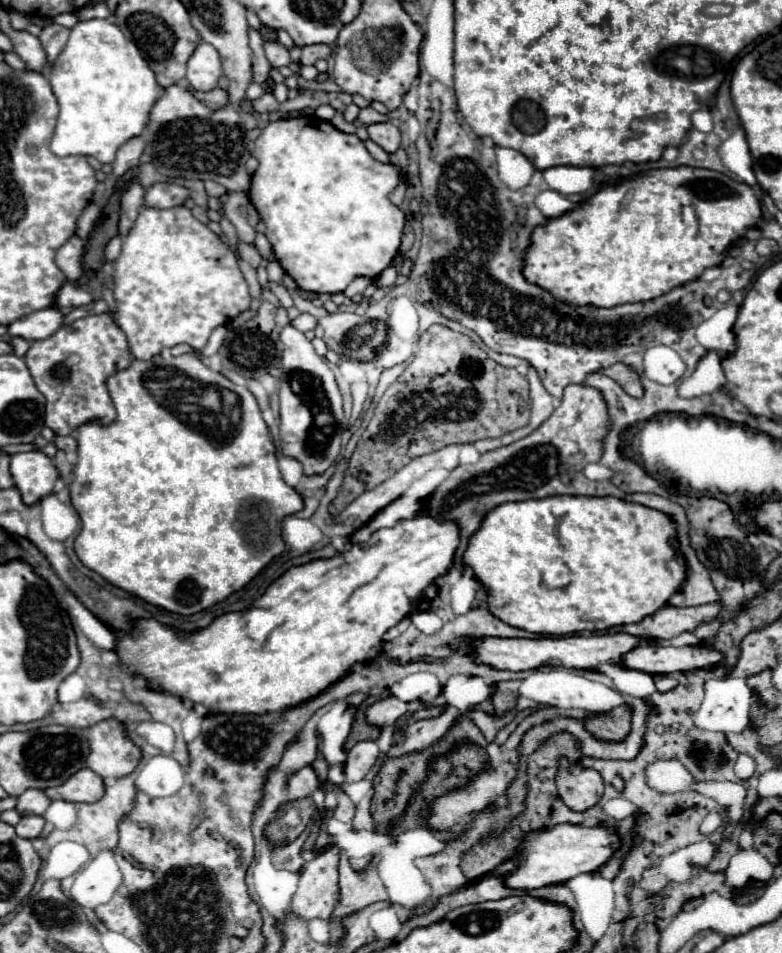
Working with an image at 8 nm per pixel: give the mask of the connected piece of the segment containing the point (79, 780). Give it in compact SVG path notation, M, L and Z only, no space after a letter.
M90 768L78 770L78 774L72 774L62 786L44 790L52 800L68 800L68 802L98 802L104 792L106 784L104 780Z

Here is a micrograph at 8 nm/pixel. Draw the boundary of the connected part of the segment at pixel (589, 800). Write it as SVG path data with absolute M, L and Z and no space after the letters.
M562 760L558 774L558 794L570 810L586 812L600 802L604 794L604 782L596 770L584 770L578 764L568 766L568 762Z

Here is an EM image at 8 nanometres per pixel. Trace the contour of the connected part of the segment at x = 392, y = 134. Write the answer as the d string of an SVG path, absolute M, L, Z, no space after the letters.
M382 122L382 124L372 124L368 126L370 138L388 154L394 154L400 148L400 130L392 122Z

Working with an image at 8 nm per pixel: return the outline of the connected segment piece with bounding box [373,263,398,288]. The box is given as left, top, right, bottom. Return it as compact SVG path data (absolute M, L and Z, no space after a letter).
M395 263L386 268L380 275L380 277L373 282L373 284L378 287L387 287L394 285L396 278L398 276L397 268Z

